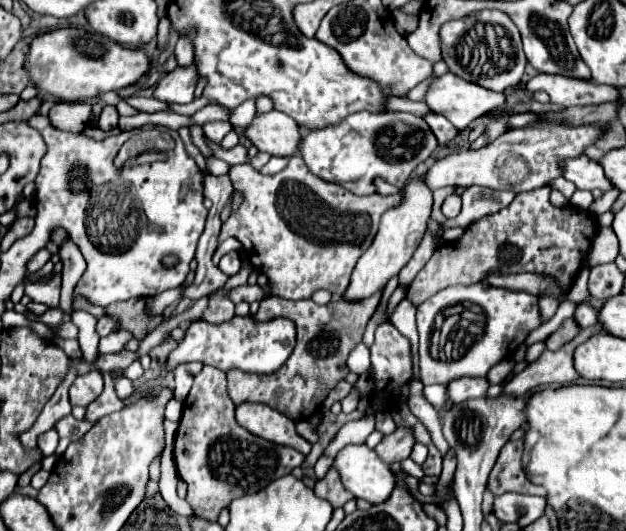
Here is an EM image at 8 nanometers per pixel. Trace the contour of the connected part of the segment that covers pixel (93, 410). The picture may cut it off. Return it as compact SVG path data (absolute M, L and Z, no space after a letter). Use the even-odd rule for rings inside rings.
M105 373L103 379L105 379L105 389L103 389L103 393L101 393L95 401L91 401L91 403L87 405L85 421L89 421L89 423L97 423L103 415L109 415L109 413L113 413L113 411L119 411L119 409L123 407L123 401L117 397L117 393L115 393L115 389L113 389L111 375Z

